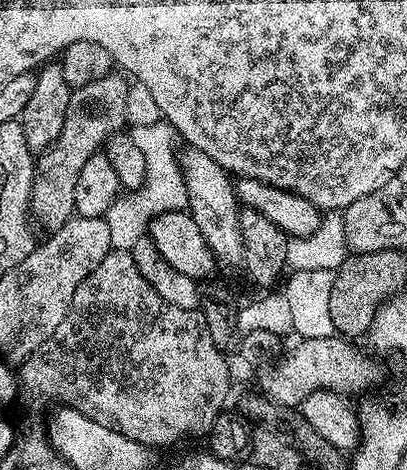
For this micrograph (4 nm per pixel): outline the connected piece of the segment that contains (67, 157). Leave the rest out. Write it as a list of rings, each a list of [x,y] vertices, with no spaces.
[[[113,71],[94,83],[86,83],[86,87],[73,89],[70,107],[66,107],[66,119],[62,123],[62,135],[58,135],[56,142],[34,161],[30,213],[37,226],[40,224],[47,231],[55,231],[74,216],[74,187],[78,184],[82,167],[113,133],[125,128],[128,87],[129,82]]]

